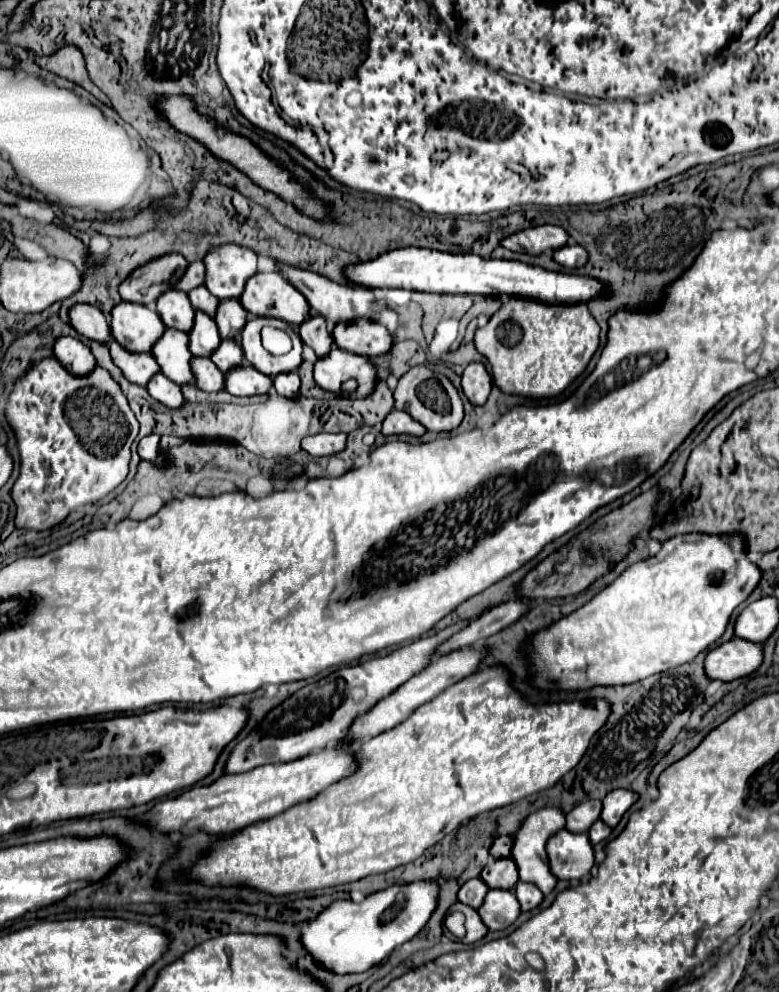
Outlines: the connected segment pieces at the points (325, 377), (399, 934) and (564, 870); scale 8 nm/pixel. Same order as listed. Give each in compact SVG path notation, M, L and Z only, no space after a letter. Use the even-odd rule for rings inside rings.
M336 345L326 357L316 361L314 379L318 387L332 391L336 395L340 395L340 385L344 381L356 379L358 381L356 397L368 397L368 393L372 393L372 385L380 381L376 365L372 361L368 361L362 355L348 353Z
M414 881L408 885L392 885L366 897L362 903L334 901L302 929L302 945L308 953L304 965L310 967L310 961L314 959L336 973L362 973L372 965L378 965L428 923L436 909L438 895L440 885L436 885L436 881Z
M562 829L548 839L546 851L550 869L558 879L582 879L594 867L594 849L586 833Z

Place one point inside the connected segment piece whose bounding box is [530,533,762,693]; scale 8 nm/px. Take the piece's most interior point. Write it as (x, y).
(662, 612)

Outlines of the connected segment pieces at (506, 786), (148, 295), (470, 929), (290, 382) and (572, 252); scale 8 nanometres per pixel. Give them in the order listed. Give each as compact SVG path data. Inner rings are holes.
M496 663L496 665L488 665L468 677L464 677L462 681L450 685L448 689L444 689L436 699L420 705L404 723L364 741L360 745L360 769L348 777L338 781L336 785L328 787L324 793L320 793L320 797L314 797L310 801L304 801L300 805L294 805L292 809L266 819L262 823L256 825L248 825L242 831L234 833L230 839L220 841L212 847L210 855L200 859L196 863L196 867L192 869L192 877L202 881L204 885L250 885L274 895L284 895L284 893L296 893L296 891L310 891L310 889L322 889L322 887L334 887L334 885L342 885L342 883L350 883L350 881L358 881L362 877L368 875L376 875L376 873L386 873L390 869L396 869L398 865L406 865L414 859L418 859L428 847L436 845L444 835L448 835L450 831L458 829L462 821L472 819L480 813L510 805L520 801L522 797L534 795L538 791L544 791L548 787L554 787L568 771L572 771L578 763L580 757L586 753L590 739L596 735L596 731L604 725L604 721L608 721L608 713L610 713L610 705L604 699L594 699L594 701L546 701L546 703L530 703L530 699L520 693L518 689L514 689L512 685L512 673L506 665Z
M178 253L150 261L148 265L136 269L124 281L124 285L120 285L120 297L124 301L140 303L154 309L158 297L174 289L176 281L184 275L184 269L188 269L188 261Z
M456 903L456 905L452 907L452 911L462 911L462 913L466 915L466 923L464 923L464 925L466 925L466 935L464 935L462 939L456 939L456 941L470 945L470 943L480 941L480 939L488 933L488 927L482 923L482 919L480 919L480 915L478 915L476 909L470 909L470 907L464 905L464 903Z
M282 373L274 379L274 389L288 399L296 399L300 389L300 377L296 373Z
M568 243L554 253L554 261L566 269L578 269L588 263L588 251L578 243Z

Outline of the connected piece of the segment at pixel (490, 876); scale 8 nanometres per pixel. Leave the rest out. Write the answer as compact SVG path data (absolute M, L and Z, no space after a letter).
M508 857L494 859L484 867L480 877L490 889L514 889L518 883L518 869L516 863Z

